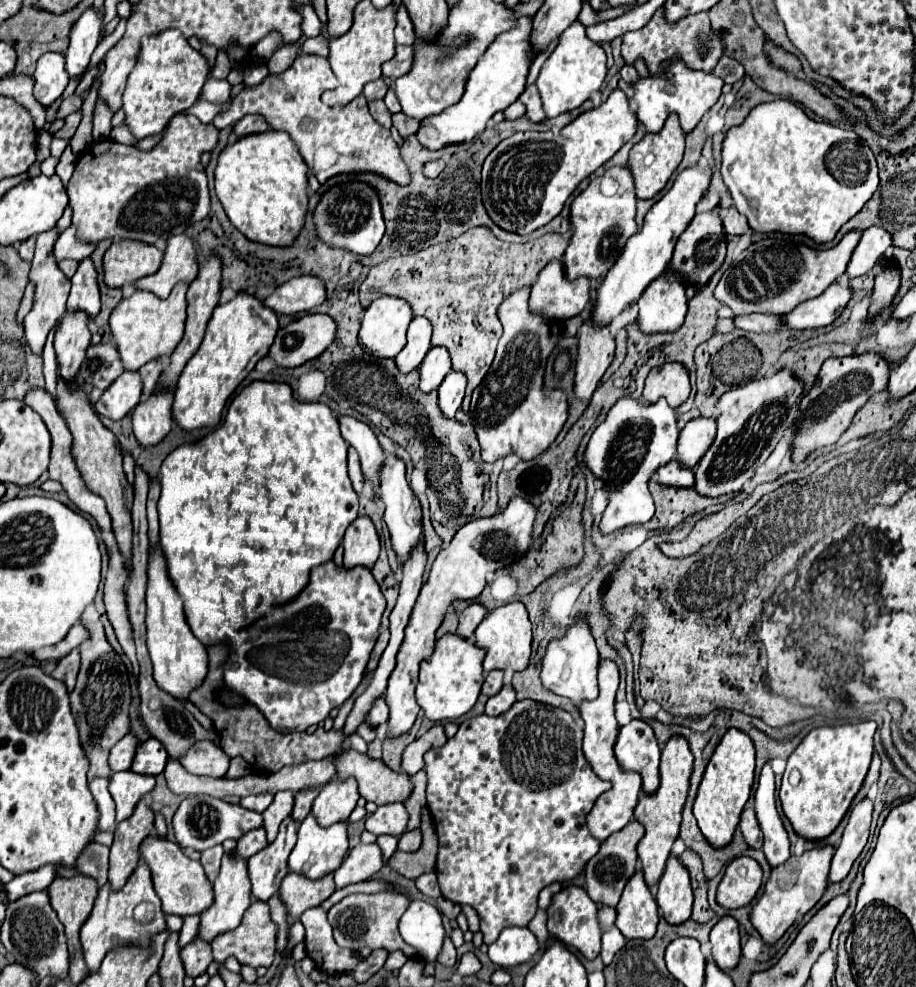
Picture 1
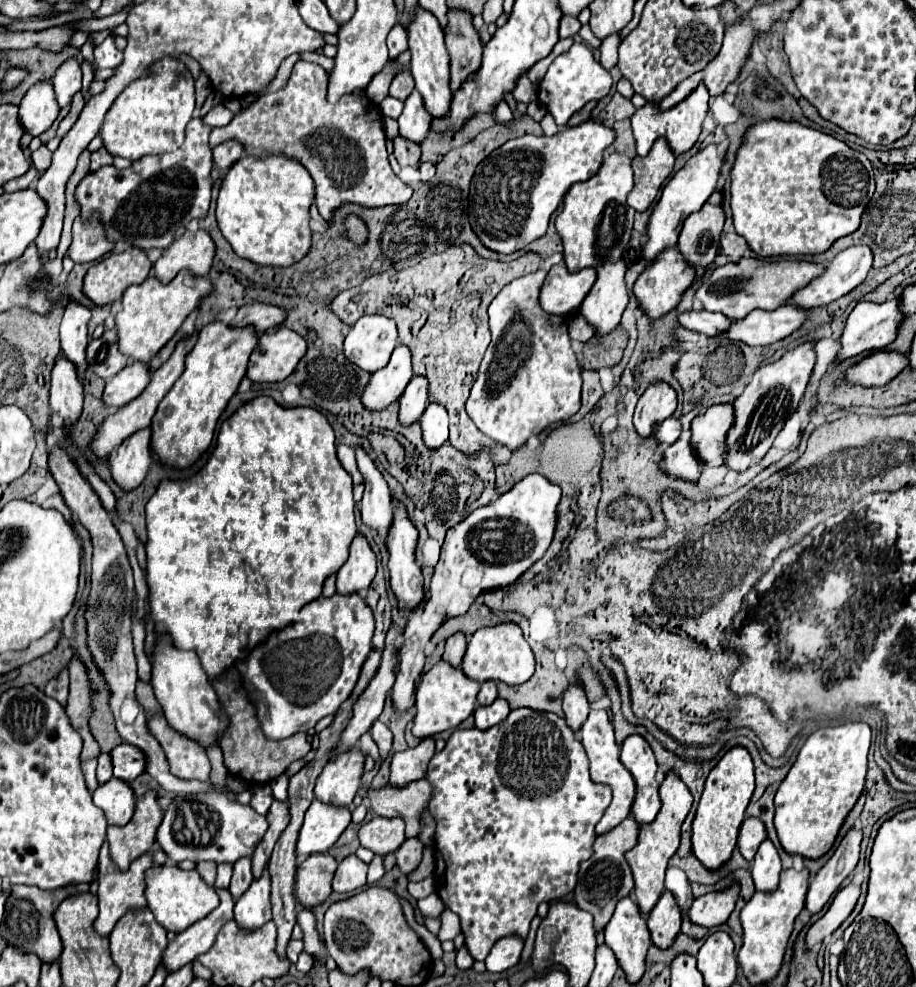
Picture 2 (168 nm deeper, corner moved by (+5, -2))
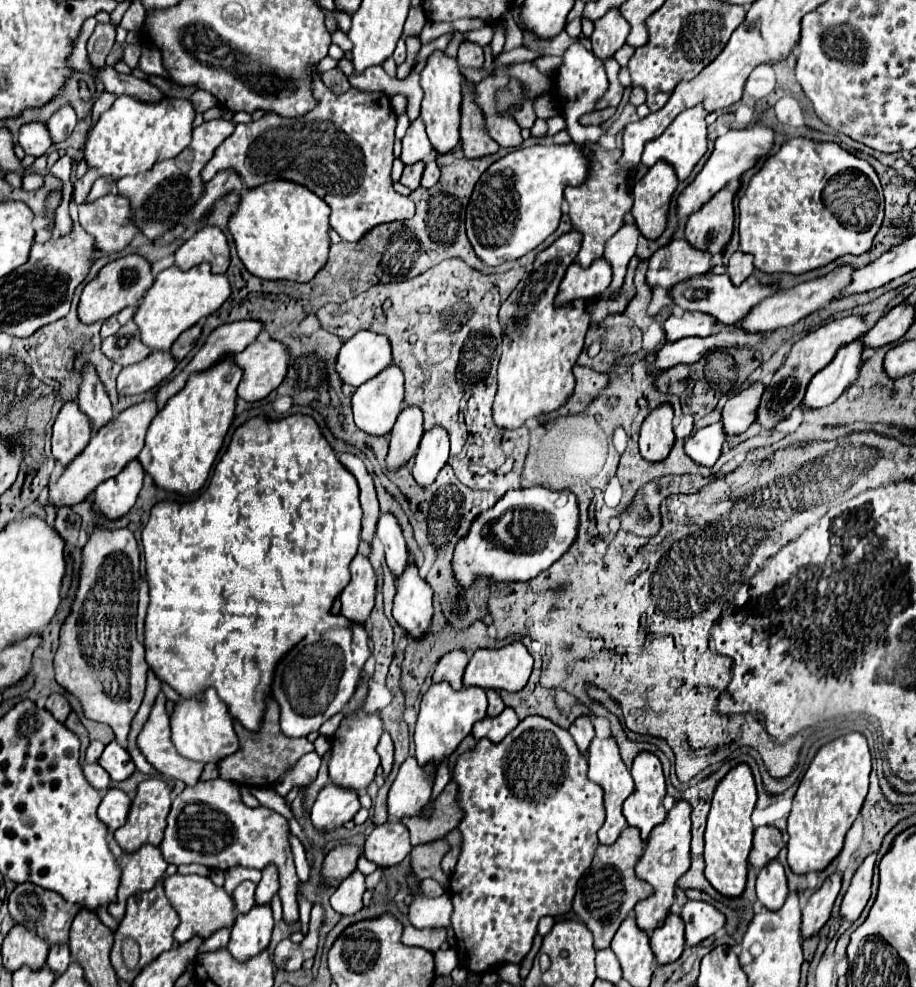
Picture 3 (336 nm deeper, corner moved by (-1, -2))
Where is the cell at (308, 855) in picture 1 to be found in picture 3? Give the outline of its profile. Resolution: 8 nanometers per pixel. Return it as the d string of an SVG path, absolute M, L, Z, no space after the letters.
M327 783L311 809L311 821L317 829L337 829L351 821L361 809L359 795L355 789L345 789L335 783Z

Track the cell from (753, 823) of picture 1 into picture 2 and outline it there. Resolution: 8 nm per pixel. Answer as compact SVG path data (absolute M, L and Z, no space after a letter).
M747 817L741 825L741 831L739 831L739 839L737 839L737 847L741 851L741 855L747 859L747 861L753 861L755 853L757 853L757 847L761 845L761 841L767 839L767 831L765 831L765 825L755 819L755 817Z

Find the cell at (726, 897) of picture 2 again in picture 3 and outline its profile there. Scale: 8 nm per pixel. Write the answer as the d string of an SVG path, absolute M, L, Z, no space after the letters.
M687 901L681 907L679 917L685 923L685 941L691 947L699 945L725 925L725 917L713 905L703 901Z

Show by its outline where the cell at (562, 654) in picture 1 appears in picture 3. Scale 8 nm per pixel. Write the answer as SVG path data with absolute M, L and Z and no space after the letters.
M579 717L571 727L569 727L569 733L573 737L573 741L577 743L581 755L587 753L593 737L595 737L595 731L593 731L593 723L587 719L587 717Z

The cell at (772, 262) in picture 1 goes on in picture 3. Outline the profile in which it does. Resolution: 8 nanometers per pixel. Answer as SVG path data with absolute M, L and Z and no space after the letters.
M701 275L701 277L691 277L691 279L685 279L677 285L673 285L669 295L671 295L673 303L685 311L701 311L701 313L715 317L721 323L735 323L737 319L741 319L741 315L749 313L749 307L753 307L753 303L759 303L761 299L765 299L765 295L771 295L775 291L777 291L777 287L759 285L753 277L749 277L745 283L741 283L741 287L733 287L733 283L729 283L727 275L711 275L711 277Z

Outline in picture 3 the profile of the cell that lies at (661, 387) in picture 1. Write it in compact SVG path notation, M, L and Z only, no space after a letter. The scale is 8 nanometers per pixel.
M661 405L657 407L657 411L649 413L641 427L639 453L651 463L663 461L669 455L673 443L673 409L669 409L669 405Z

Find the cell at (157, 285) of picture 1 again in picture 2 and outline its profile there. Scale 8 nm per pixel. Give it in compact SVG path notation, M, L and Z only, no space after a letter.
M199 229L197 233L185 231L173 245L163 249L163 255L153 265L153 275L169 283L181 269L191 271L193 275L207 275L215 255L215 243L207 231Z

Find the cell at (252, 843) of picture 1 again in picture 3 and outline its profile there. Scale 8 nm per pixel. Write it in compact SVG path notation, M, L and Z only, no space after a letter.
M243 881L241 885L237 885L233 891L233 899L235 899L237 913L251 911L255 907L255 883Z

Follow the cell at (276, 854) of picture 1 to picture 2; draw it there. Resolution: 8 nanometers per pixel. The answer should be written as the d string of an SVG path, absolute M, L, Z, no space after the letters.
M269 863L265 865L259 879L247 887L247 891L237 899L235 903L235 921L243 929L257 929L263 923L271 921L271 875L269 875Z

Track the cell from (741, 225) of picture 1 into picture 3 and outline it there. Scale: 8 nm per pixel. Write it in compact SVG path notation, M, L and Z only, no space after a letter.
M741 251L733 253L729 265L727 265L727 275L731 277L731 283L737 287L741 285L747 277L753 275L753 257L751 255L745 255Z

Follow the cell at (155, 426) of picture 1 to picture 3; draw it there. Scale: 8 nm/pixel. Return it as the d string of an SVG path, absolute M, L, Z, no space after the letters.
M137 461L129 463L117 477L101 483L93 491L93 511L103 515L107 521L115 521L123 517L135 503L145 473Z

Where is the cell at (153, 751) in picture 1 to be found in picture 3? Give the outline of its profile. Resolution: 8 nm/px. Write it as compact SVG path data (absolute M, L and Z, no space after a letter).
M111 741L105 747L105 751L101 753L97 763L109 773L111 781L123 781L135 771L135 765L133 765L129 753L117 741Z

